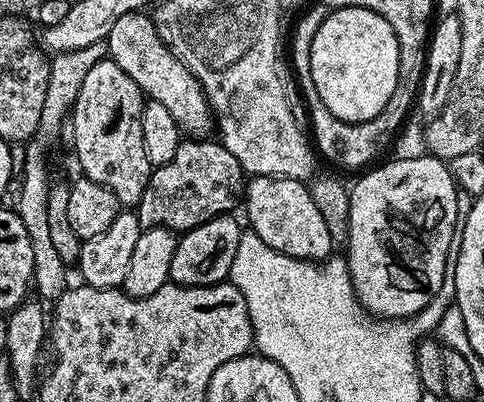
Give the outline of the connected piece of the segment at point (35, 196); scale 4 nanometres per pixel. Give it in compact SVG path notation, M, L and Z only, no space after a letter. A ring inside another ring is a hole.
M102 44L81 47L77 51L59 53L50 58L51 74L49 75L49 91L45 95L45 111L41 111L39 131L26 142L27 158L23 161L23 182L19 185L19 205L17 212L21 223L25 223L25 231L29 231L29 243L33 243L33 289L38 300L53 303L69 287L67 269L69 263L57 255L51 242L49 232L49 191L52 184L47 181L47 148L51 140L65 125L72 112L77 95L81 91L81 83L85 83L85 75L93 67L93 63L104 60L105 49Z

